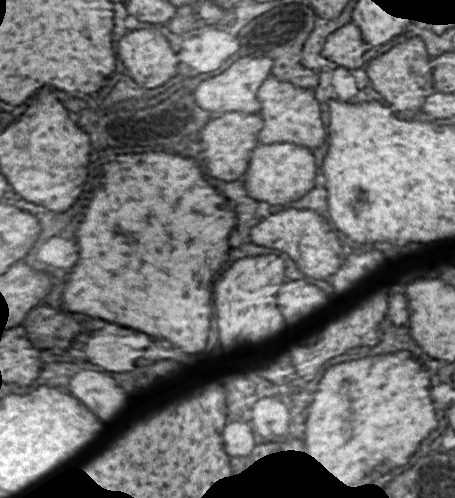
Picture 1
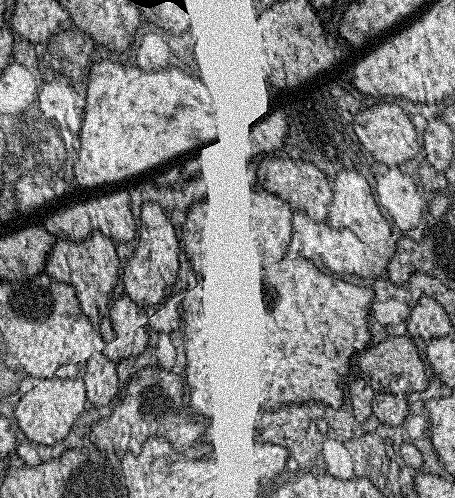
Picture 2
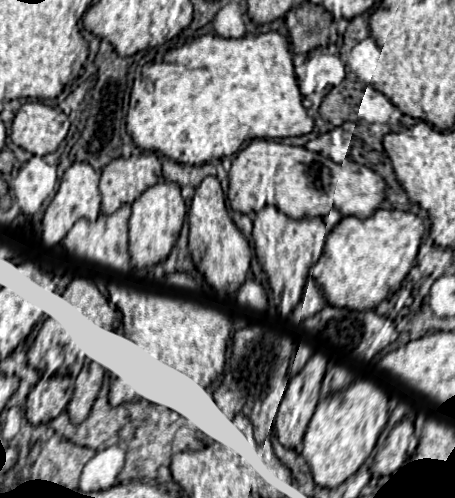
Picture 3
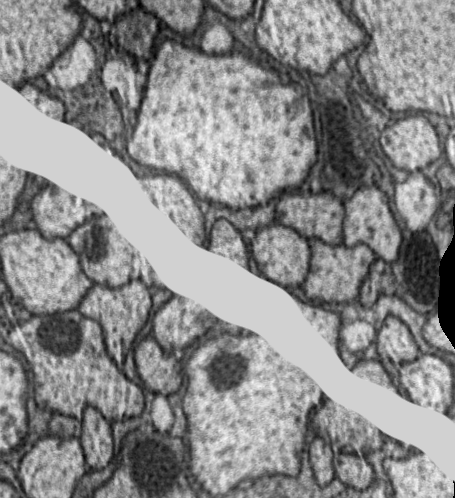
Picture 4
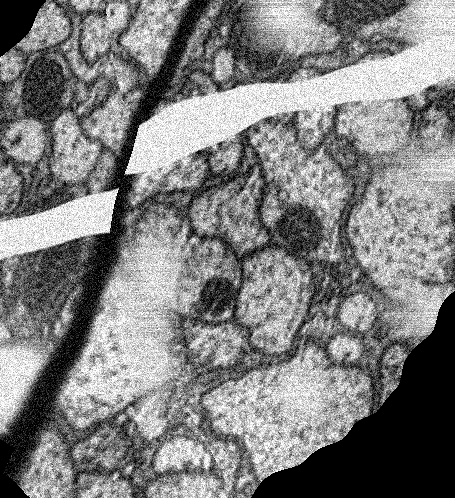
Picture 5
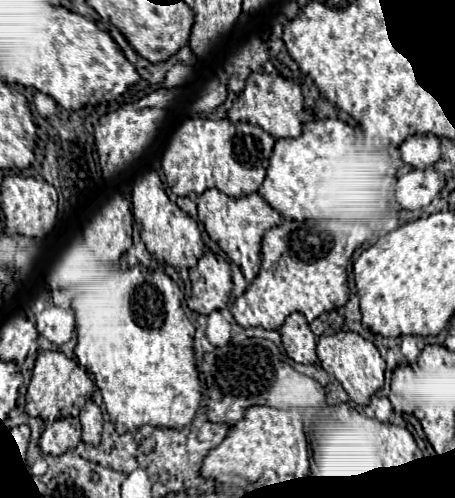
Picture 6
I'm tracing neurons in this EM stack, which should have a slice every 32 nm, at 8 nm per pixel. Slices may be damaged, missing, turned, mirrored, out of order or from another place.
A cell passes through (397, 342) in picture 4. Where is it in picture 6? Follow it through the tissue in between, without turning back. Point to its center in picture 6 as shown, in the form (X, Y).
(16, 335)

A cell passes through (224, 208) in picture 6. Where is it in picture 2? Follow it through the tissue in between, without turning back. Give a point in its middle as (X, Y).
(91, 273)

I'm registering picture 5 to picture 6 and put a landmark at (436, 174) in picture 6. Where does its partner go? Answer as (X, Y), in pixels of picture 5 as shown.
(368, 332)

